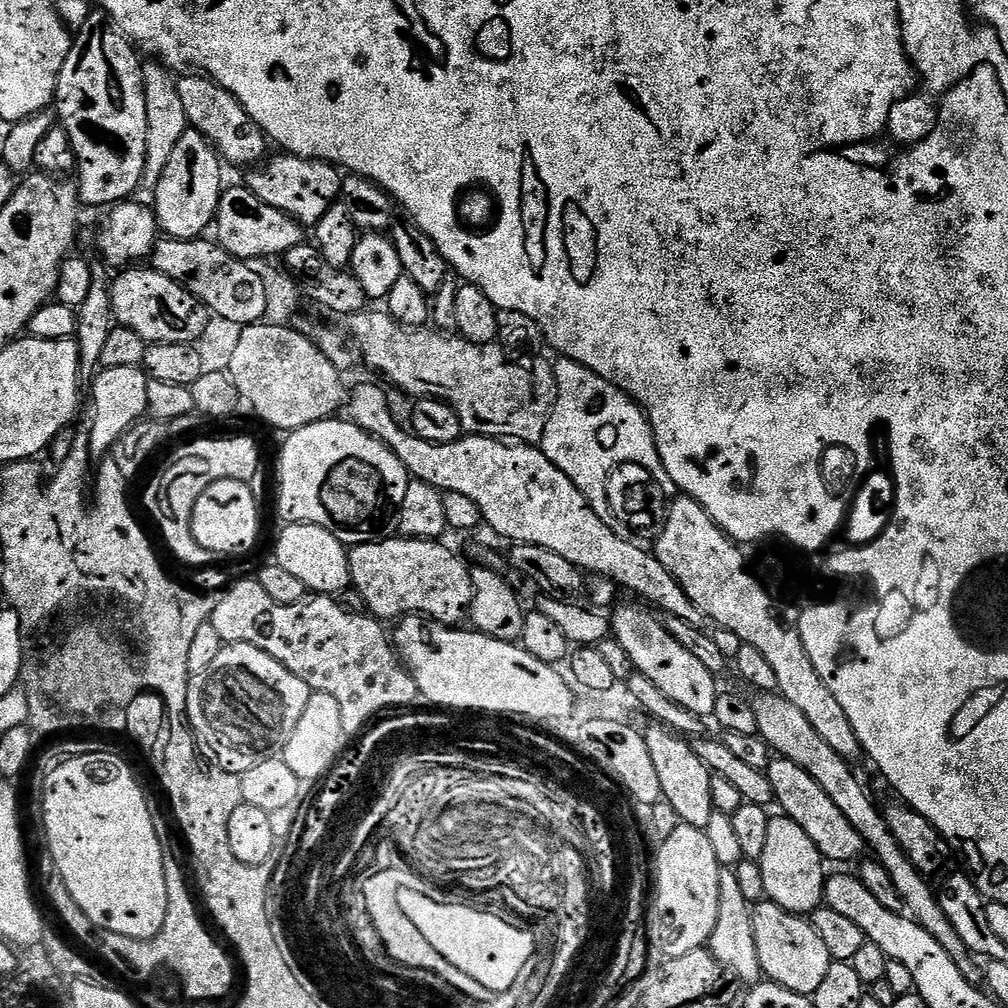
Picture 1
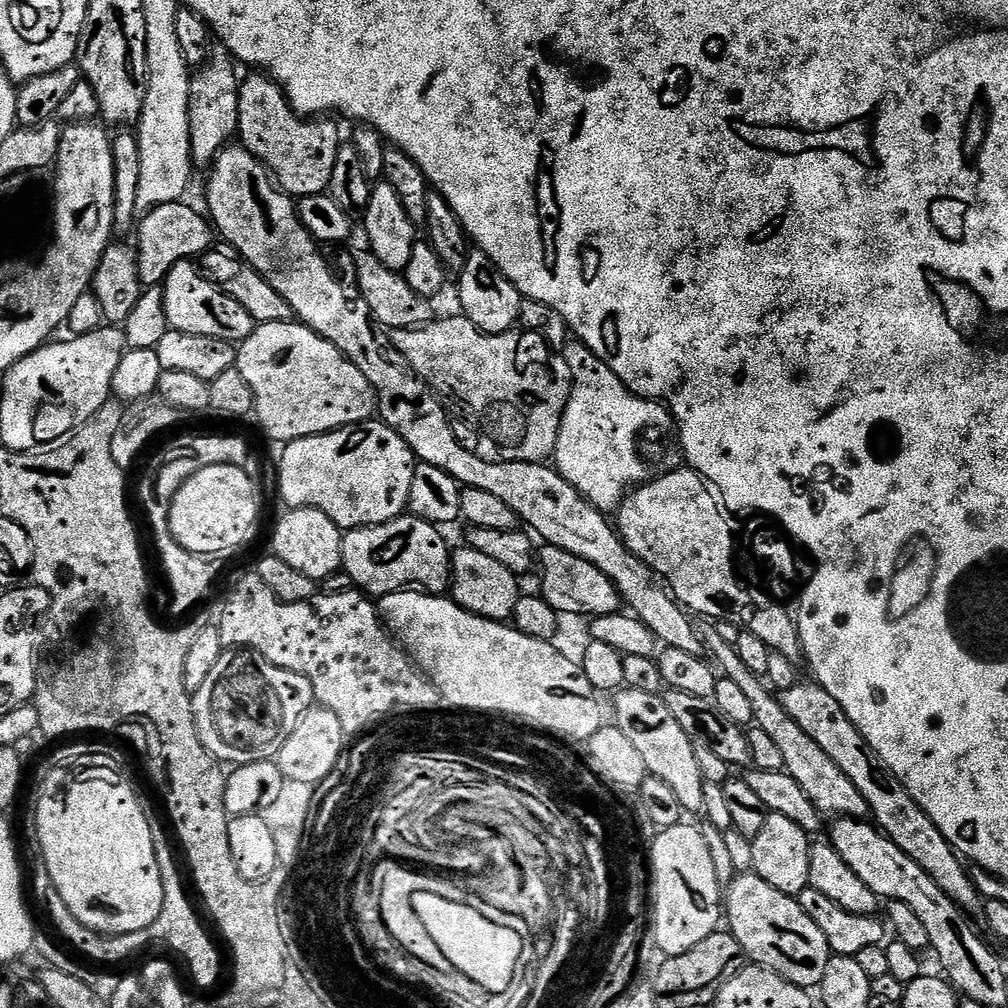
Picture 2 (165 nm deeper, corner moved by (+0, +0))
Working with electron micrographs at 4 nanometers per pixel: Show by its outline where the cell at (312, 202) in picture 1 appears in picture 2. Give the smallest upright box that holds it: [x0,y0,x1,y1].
[238,74,342,198]

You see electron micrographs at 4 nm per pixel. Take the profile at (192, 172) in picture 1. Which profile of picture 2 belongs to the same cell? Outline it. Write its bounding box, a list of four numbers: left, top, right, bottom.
[190,47,240,169]

